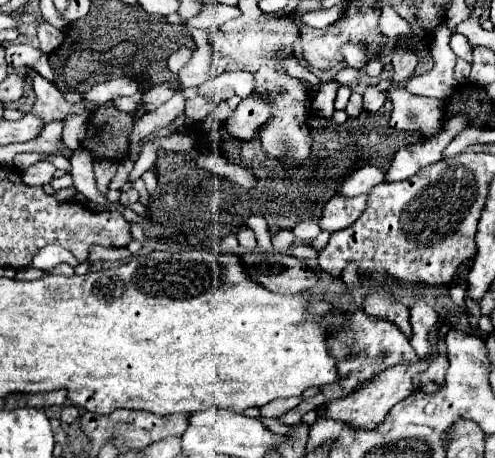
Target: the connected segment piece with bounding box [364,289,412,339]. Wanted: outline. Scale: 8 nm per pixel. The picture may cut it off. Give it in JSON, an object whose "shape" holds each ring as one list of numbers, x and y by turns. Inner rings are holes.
{"shape":[[384,289,374,291,366,297,366,305,364,305,364,313,386,319,390,323,394,323,396,327,400,327,400,331,410,339,412,337,412,327,410,327,410,315,408,315,408,307,400,305,396,301,396,297,392,297,390,293,386,293]]}

